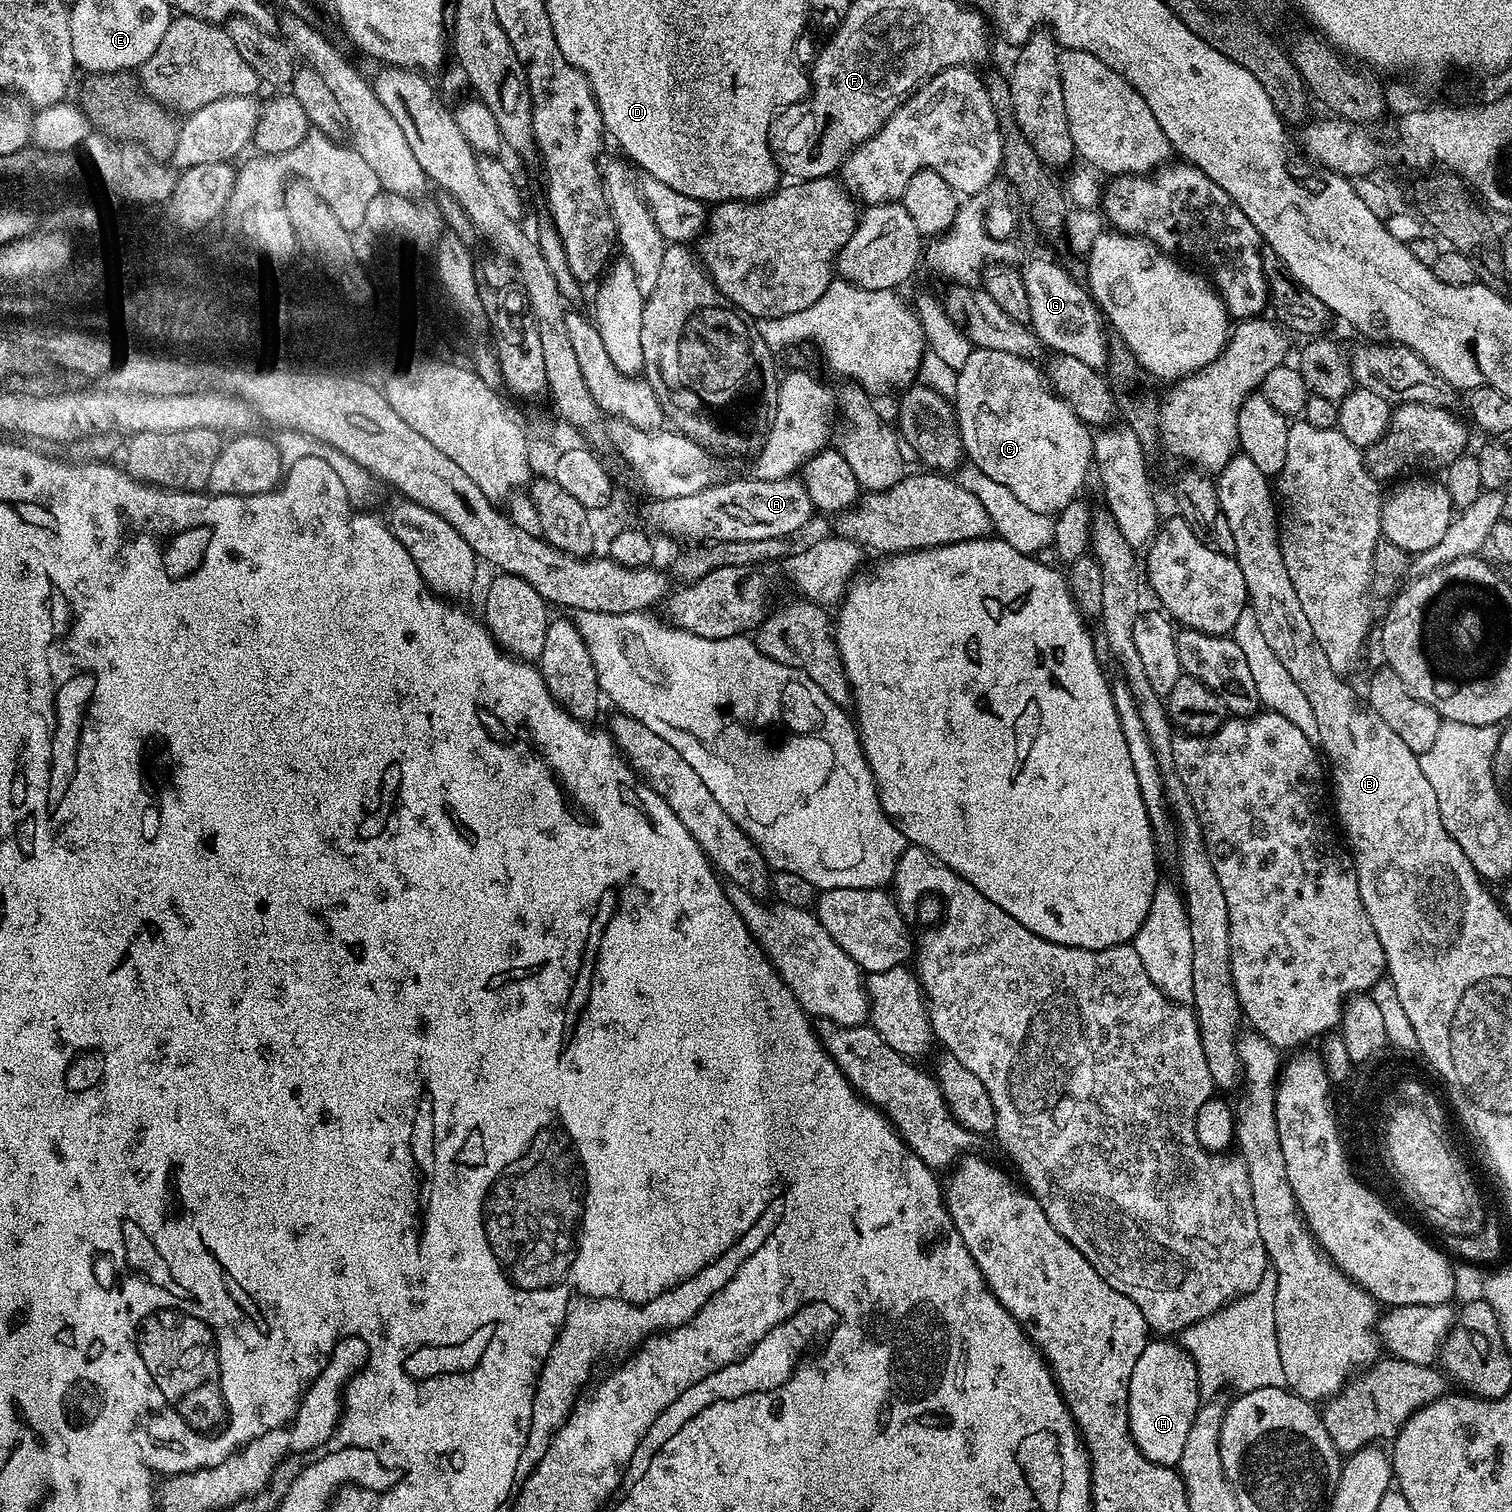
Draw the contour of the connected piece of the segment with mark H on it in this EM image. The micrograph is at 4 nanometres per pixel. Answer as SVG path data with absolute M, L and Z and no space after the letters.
M1149 1339L1146 1350L1138 1354L1134 1374L1130 1374L1128 1413L1130 1434L1138 1450L1142 1450L1150 1462L1176 1466L1182 1458L1182 1449L1190 1435L1190 1426L1194 1426L1202 1397L1194 1358L1190 1358L1183 1343L1176 1341L1175 1344L1172 1340L1175 1339Z

